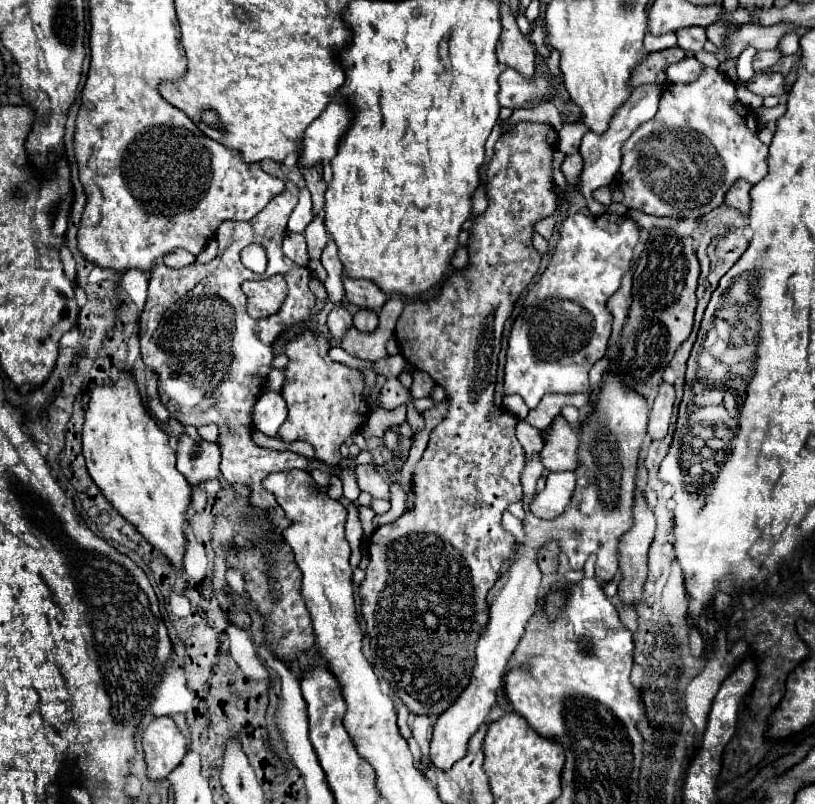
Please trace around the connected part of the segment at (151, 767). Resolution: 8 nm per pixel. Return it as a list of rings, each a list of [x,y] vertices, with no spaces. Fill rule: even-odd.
[[[156,717],[142,733],[142,747],[150,779],[168,777],[184,759],[186,737],[170,717]]]

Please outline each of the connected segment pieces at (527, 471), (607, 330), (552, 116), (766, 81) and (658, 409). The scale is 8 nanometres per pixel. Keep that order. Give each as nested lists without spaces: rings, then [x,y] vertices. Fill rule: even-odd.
[[[528,455],[526,457],[526,467],[524,467],[524,473],[522,473],[522,485],[524,485],[524,495],[534,499],[538,495],[536,491],[536,481],[540,479],[544,467],[540,463],[540,457],[538,455]]]
[[[568,215],[560,227],[560,241],[554,249],[548,269],[540,277],[540,281],[530,287],[524,309],[514,321],[508,353],[506,353],[506,369],[504,369],[504,395],[518,393],[528,409],[534,409],[542,395],[546,393],[588,393],[590,381],[588,371],[592,365],[606,355],[608,339],[612,333],[612,313],[606,303],[610,295],[620,289],[624,273],[630,271],[634,259],[634,247],[640,243],[638,225],[626,215]]]
[[[546,101],[546,103],[540,103],[538,107],[534,109],[522,109],[522,111],[514,111],[512,117],[510,117],[512,123],[518,123],[518,121],[532,121],[532,123],[546,123],[550,127],[554,127],[556,131],[562,129],[562,117],[560,117],[560,111],[554,107],[554,103]]]
[[[758,73],[748,81],[748,89],[756,95],[782,95],[786,91],[786,79],[782,73]]]
[[[662,383],[650,409],[650,423],[648,423],[650,439],[664,439],[672,417],[672,407],[674,407],[674,387],[670,383]]]

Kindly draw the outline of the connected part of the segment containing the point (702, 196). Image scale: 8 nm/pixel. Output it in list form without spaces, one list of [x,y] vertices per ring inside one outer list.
[[[704,67],[702,73],[700,73],[700,77],[694,83],[690,83],[690,85],[666,85],[666,91],[662,93],[662,99],[660,99],[660,107],[658,107],[656,117],[650,119],[650,121],[646,121],[646,123],[642,123],[634,131],[634,135],[624,143],[624,147],[622,147],[622,165],[620,165],[620,173],[618,173],[616,179],[624,187],[624,201],[622,203],[626,207],[630,207],[630,209],[640,209],[640,211],[644,211],[648,215],[656,215],[656,217],[676,217],[676,219],[690,217],[690,219],[698,219],[698,217],[704,217],[704,215],[712,213],[714,209],[718,209],[724,203],[724,195],[734,185],[734,181],[744,179],[750,185],[756,185],[760,179],[764,179],[766,173],[768,173],[766,157],[768,157],[768,145],[764,145],[762,141],[758,141],[758,119],[736,97],[736,85],[728,79],[728,75],[720,73],[718,69]]]

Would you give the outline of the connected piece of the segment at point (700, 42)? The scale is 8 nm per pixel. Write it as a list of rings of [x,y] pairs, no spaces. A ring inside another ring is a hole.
[[[688,27],[688,29],[678,29],[678,47],[682,47],[688,53],[698,53],[702,51],[706,43],[706,33],[704,27]]]

